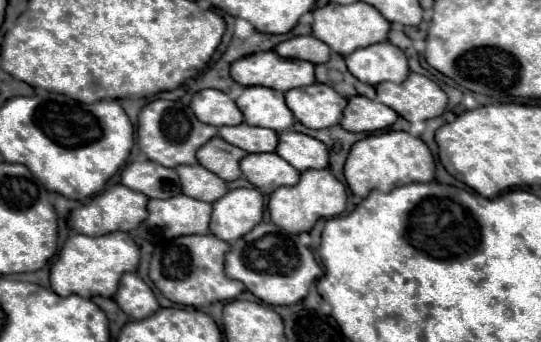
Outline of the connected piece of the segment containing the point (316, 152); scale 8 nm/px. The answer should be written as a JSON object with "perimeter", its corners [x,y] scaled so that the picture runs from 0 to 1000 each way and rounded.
{"perimeter":[[[543,383],[518,389],[510,447],[551,500],[606,488],[603,424],[580,401],[562,395],[562,389],[543,389]]]}

